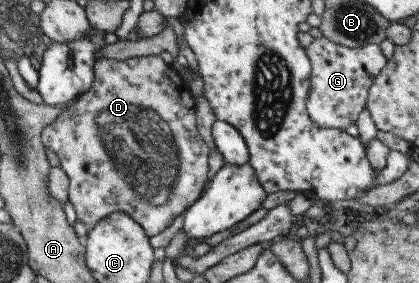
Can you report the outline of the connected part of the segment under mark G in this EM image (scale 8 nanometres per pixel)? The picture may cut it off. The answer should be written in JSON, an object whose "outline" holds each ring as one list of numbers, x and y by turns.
{"outline":[[325,37,313,39,305,50,313,68,308,112,321,128,333,127,345,131,350,124,356,124,366,106,369,89,376,76,385,68,387,60,379,45,370,44,352,49]]}

